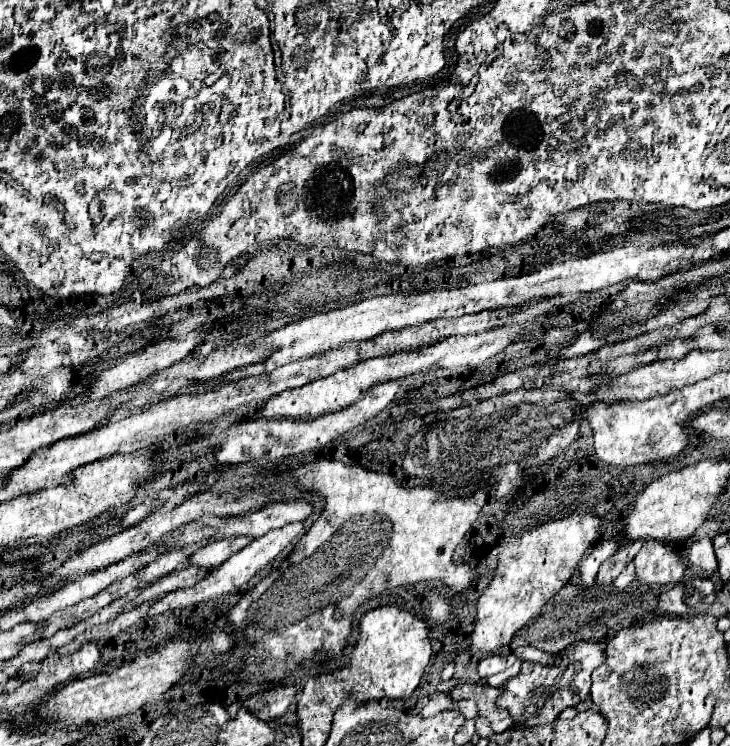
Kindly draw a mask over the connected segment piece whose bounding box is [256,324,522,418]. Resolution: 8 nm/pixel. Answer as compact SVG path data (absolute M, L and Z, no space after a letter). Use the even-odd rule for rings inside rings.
M508 324L488 330L488 332L480 332L480 334L448 336L448 338L442 338L436 344L424 346L420 350L408 350L408 352L400 352L400 354L370 358L370 360L364 360L364 362L360 362L352 368L340 370L332 376L312 380L312 382L308 382L304 386L298 386L298 388L288 388L282 394L272 396L264 406L260 406L256 410L256 414L264 416L264 418L316 418L320 414L344 410L352 402L360 400L370 390L370 386L378 384L378 382L404 380L408 376L428 372L434 366L436 368L450 368L450 370L456 370L456 368L462 368L462 366L480 366L490 356L502 352L510 345L510 342L514 342L515 338L520 336L521 329L522 327L517 324Z

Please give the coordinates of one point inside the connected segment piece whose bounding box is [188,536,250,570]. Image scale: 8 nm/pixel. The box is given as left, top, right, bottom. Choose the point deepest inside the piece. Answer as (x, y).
(212, 555)

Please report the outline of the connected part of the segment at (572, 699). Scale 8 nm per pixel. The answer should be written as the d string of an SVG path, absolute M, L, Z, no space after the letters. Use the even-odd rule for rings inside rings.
M574 642L564 650L564 660L554 666L540 666L532 662L524 662L522 670L516 678L508 680L504 686L504 694L496 704L508 708L518 726L536 726L550 724L564 708L576 706L586 700L590 692L590 674L604 662L604 654L598 642Z

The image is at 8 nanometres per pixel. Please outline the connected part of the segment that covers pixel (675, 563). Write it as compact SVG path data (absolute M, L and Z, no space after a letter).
M658 540L644 542L632 564L636 566L634 582L642 586L678 584L686 572L686 564L680 560L680 556Z

